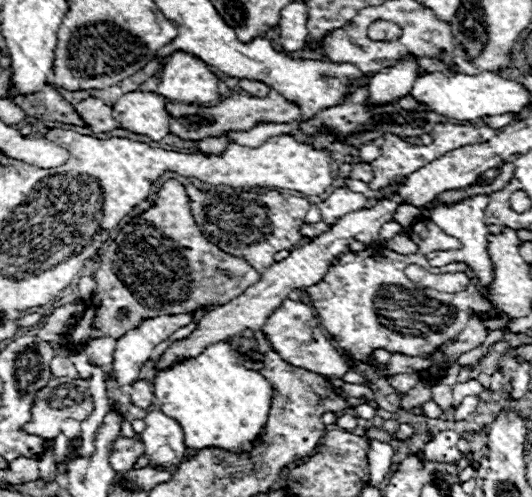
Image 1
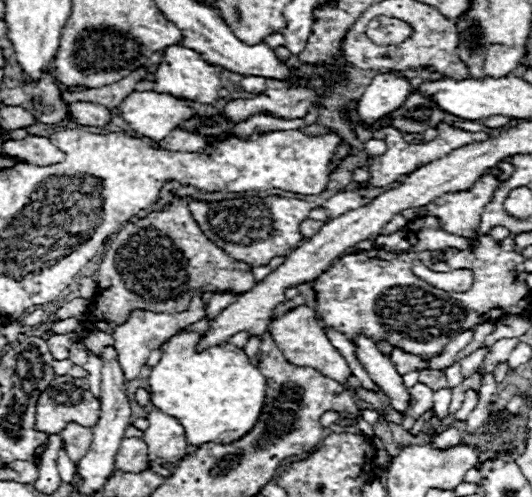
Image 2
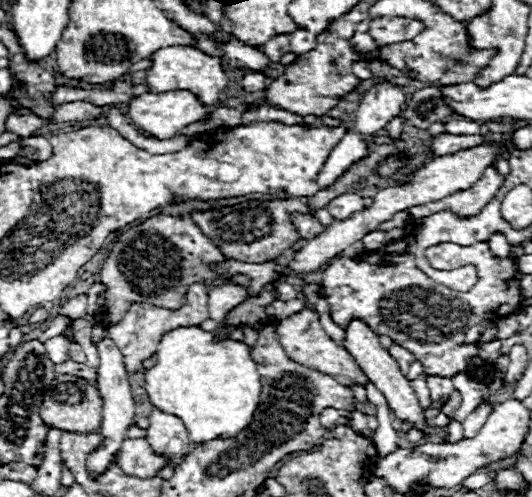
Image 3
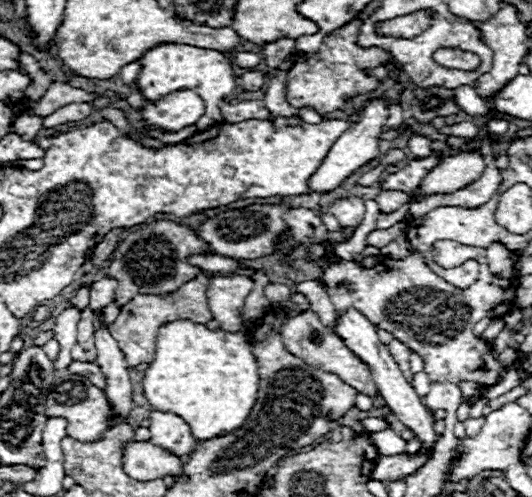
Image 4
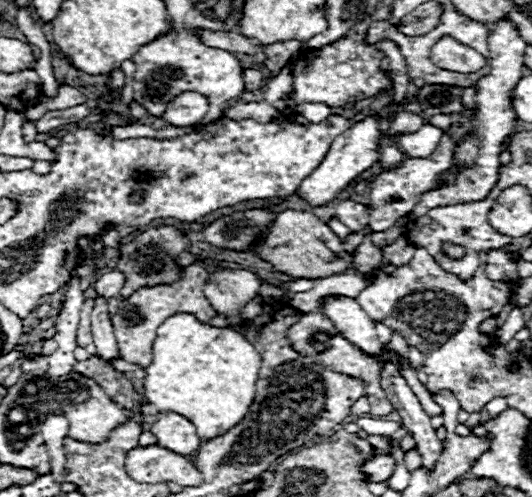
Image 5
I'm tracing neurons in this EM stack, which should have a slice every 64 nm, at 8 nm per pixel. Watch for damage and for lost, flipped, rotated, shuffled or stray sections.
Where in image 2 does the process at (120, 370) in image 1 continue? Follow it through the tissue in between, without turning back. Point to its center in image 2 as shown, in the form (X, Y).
(145, 332)

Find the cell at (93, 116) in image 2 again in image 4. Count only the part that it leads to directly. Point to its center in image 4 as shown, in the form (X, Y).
(74, 112)

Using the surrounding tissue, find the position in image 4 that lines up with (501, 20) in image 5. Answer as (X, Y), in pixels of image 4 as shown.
(501, 20)

